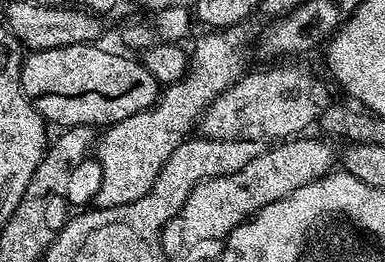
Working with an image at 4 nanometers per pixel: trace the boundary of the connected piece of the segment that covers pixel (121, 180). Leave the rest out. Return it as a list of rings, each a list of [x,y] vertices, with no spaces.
[[[243,24],[229,25],[227,29],[205,32],[205,37],[190,49],[189,71],[182,80],[167,86],[149,109],[103,130],[104,138],[101,136],[94,145],[94,157],[103,173],[100,189],[94,196],[95,208],[120,209],[152,190],[162,167],[178,146],[189,140],[206,109],[249,68],[248,33],[244,28]]]

